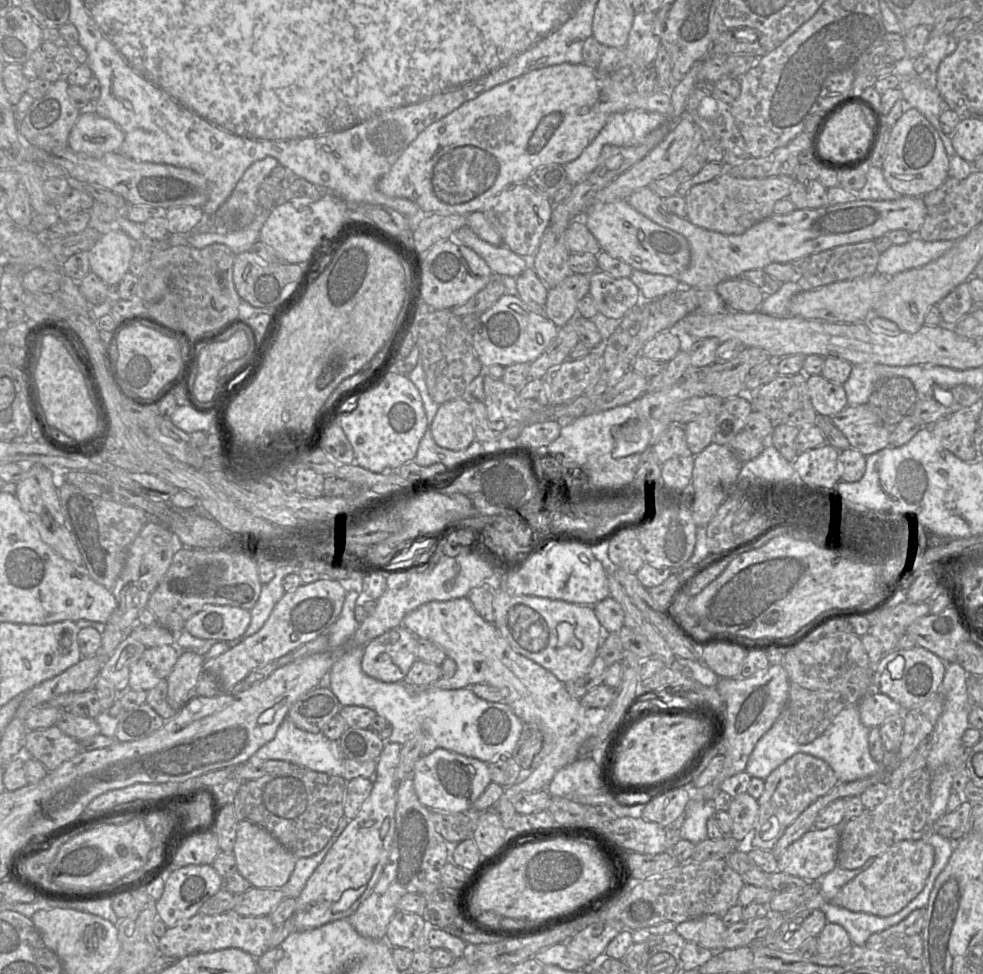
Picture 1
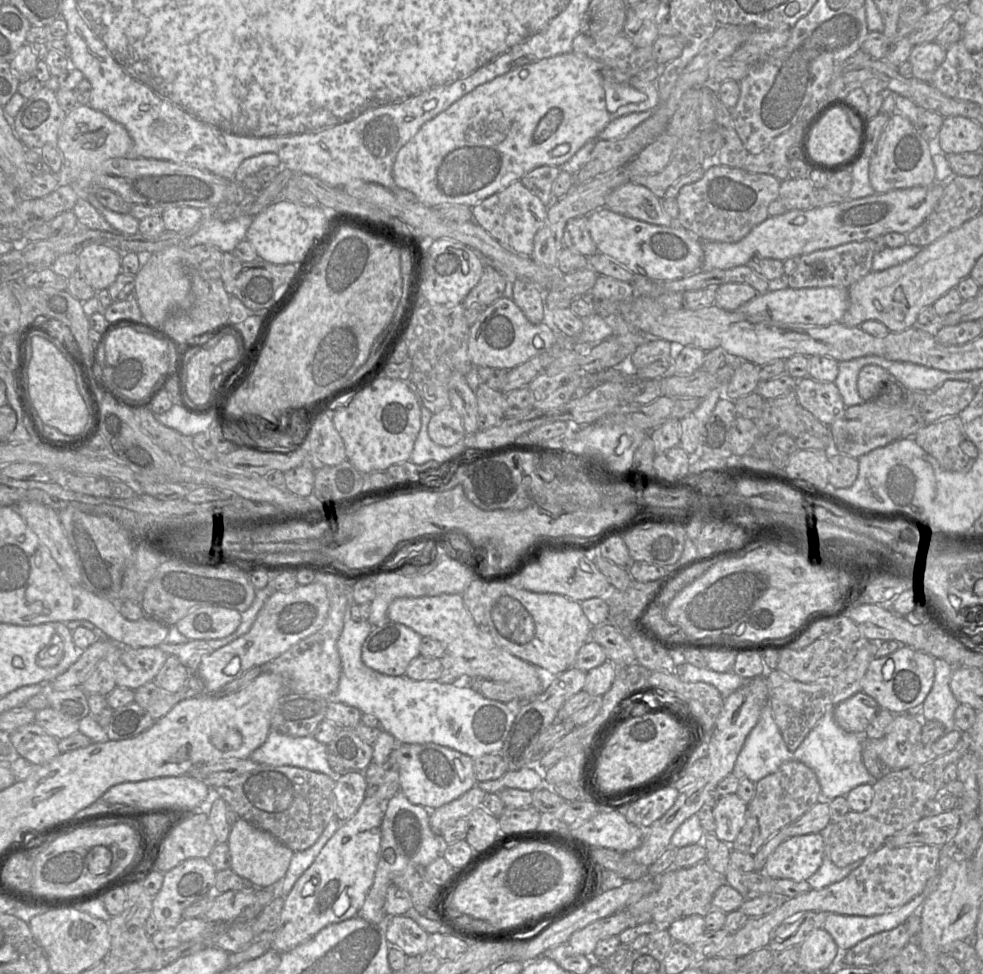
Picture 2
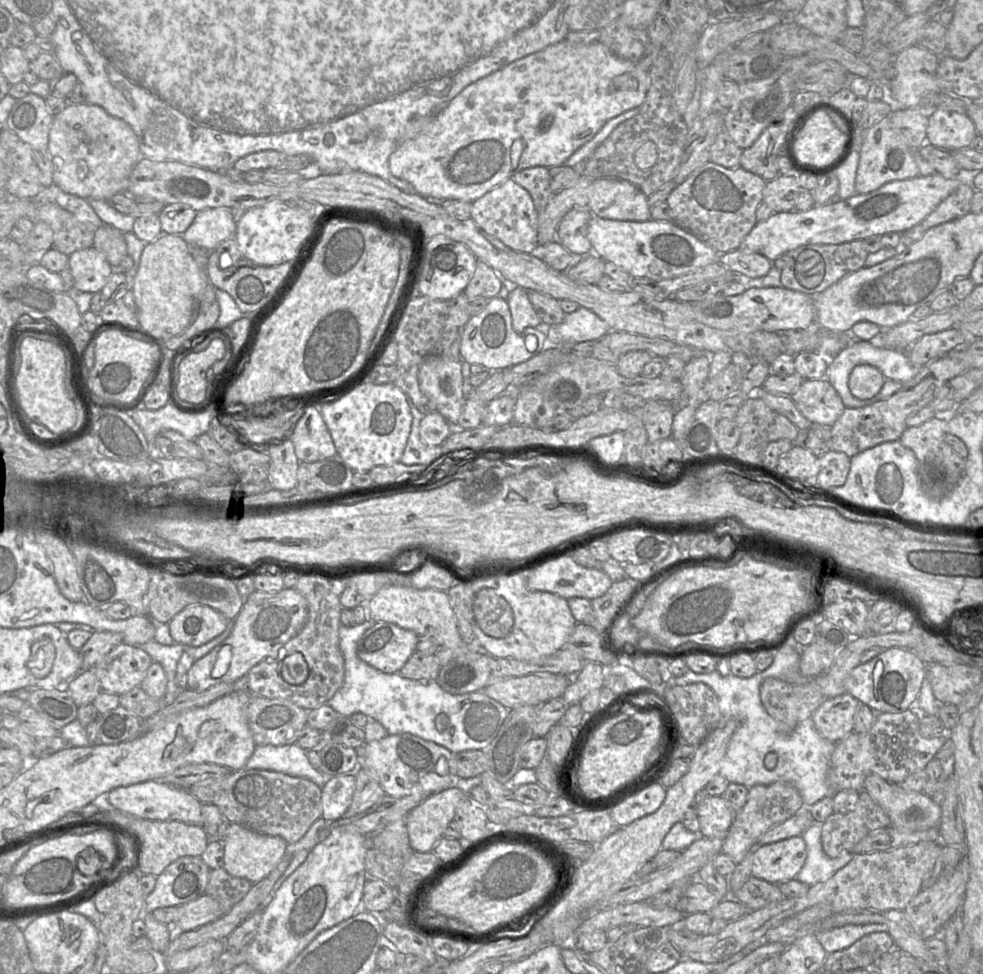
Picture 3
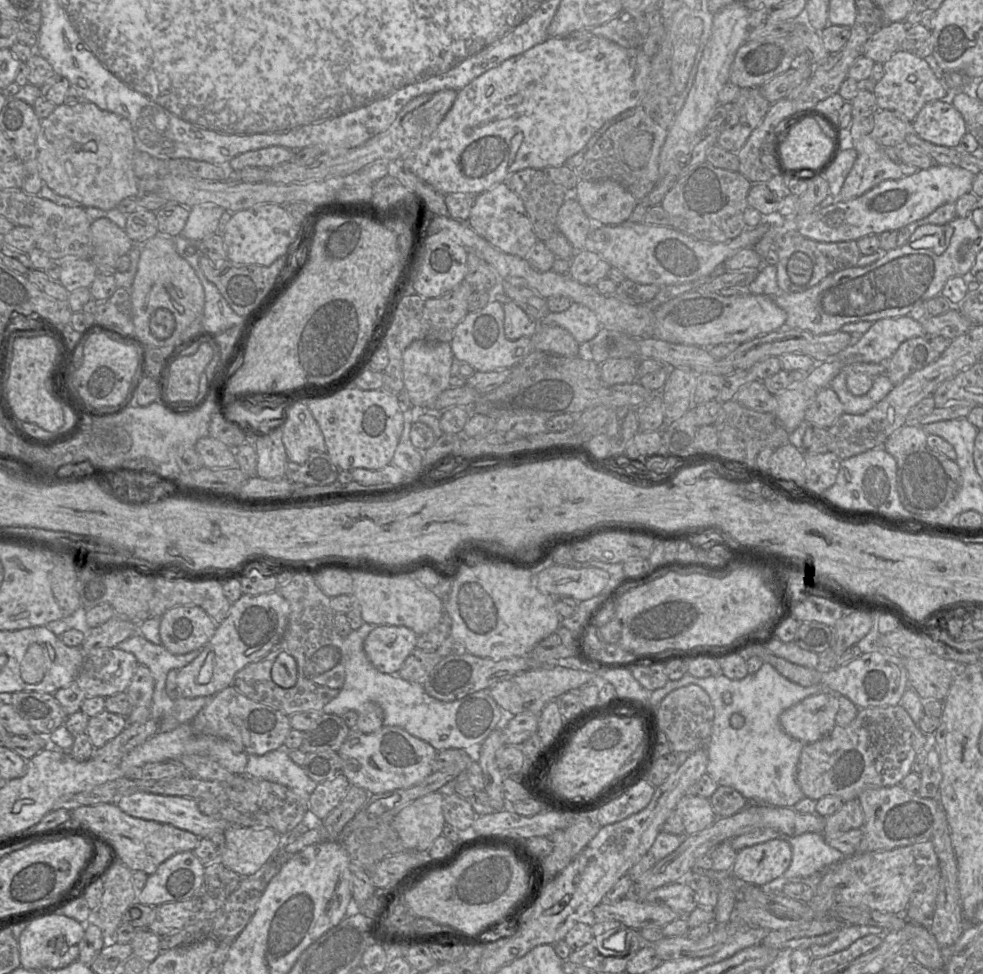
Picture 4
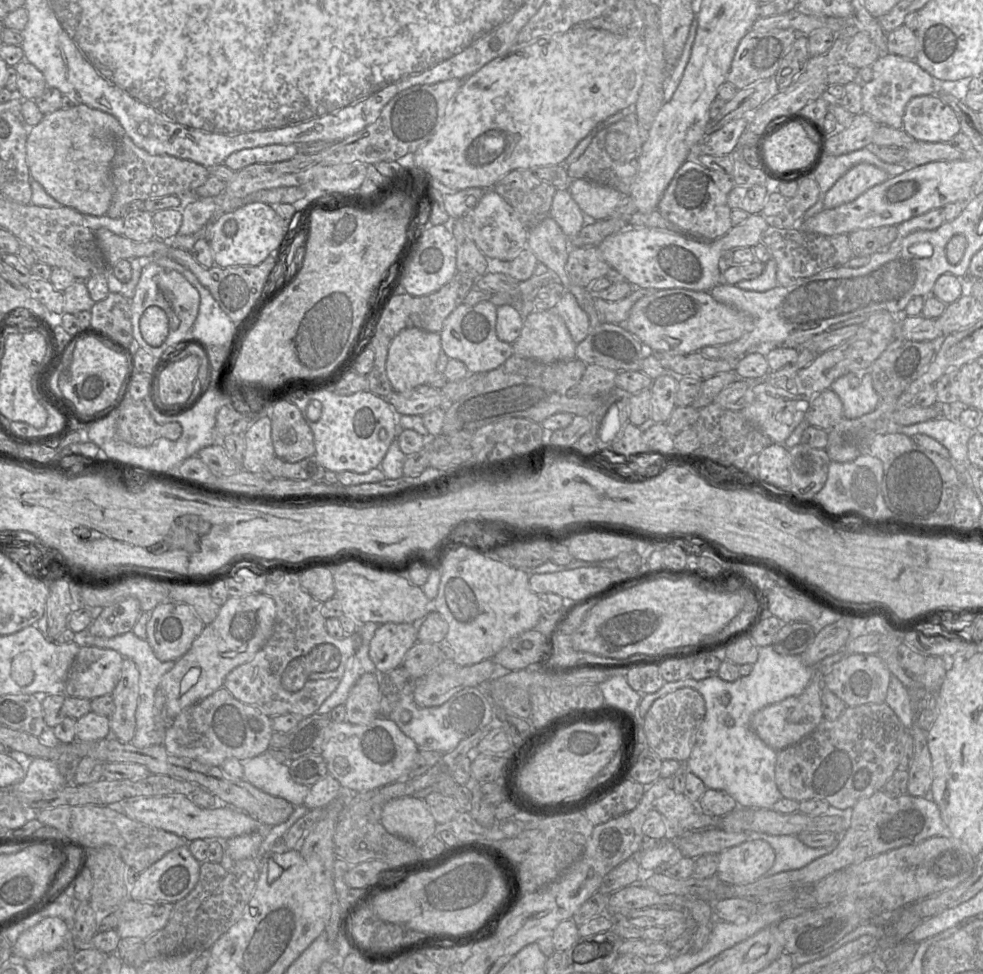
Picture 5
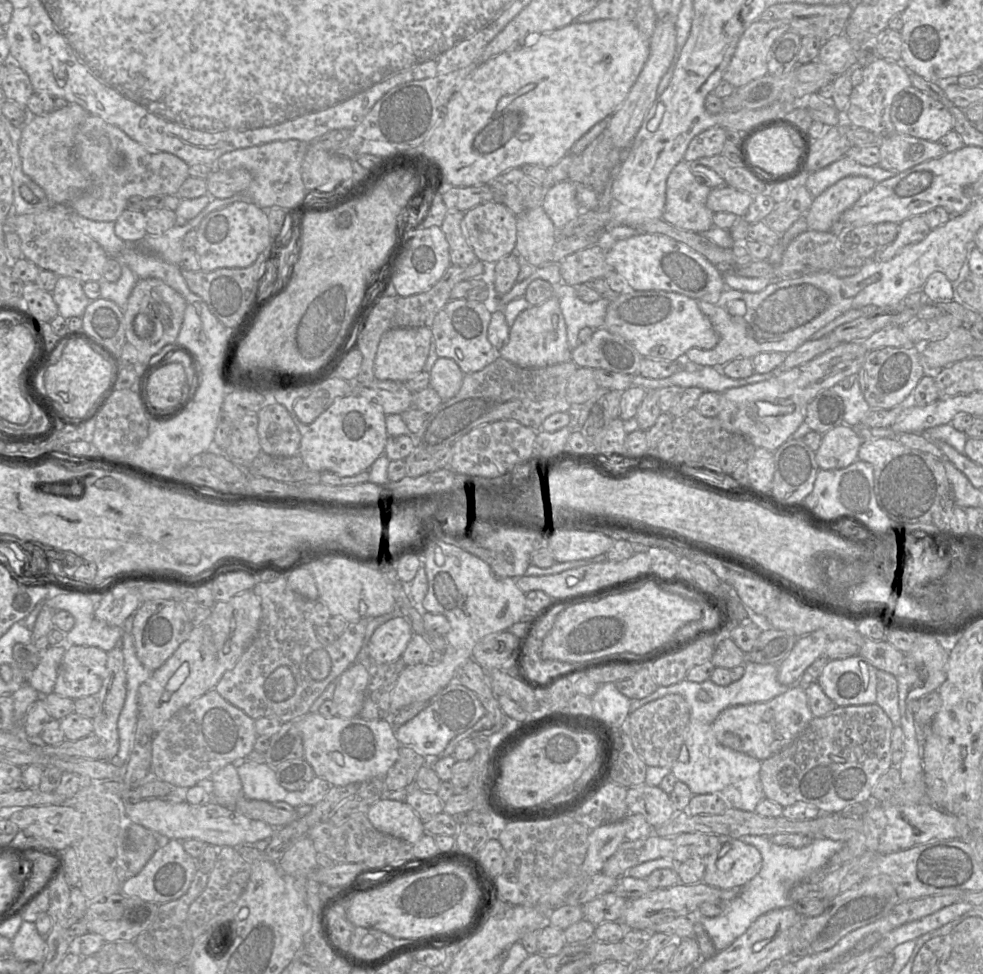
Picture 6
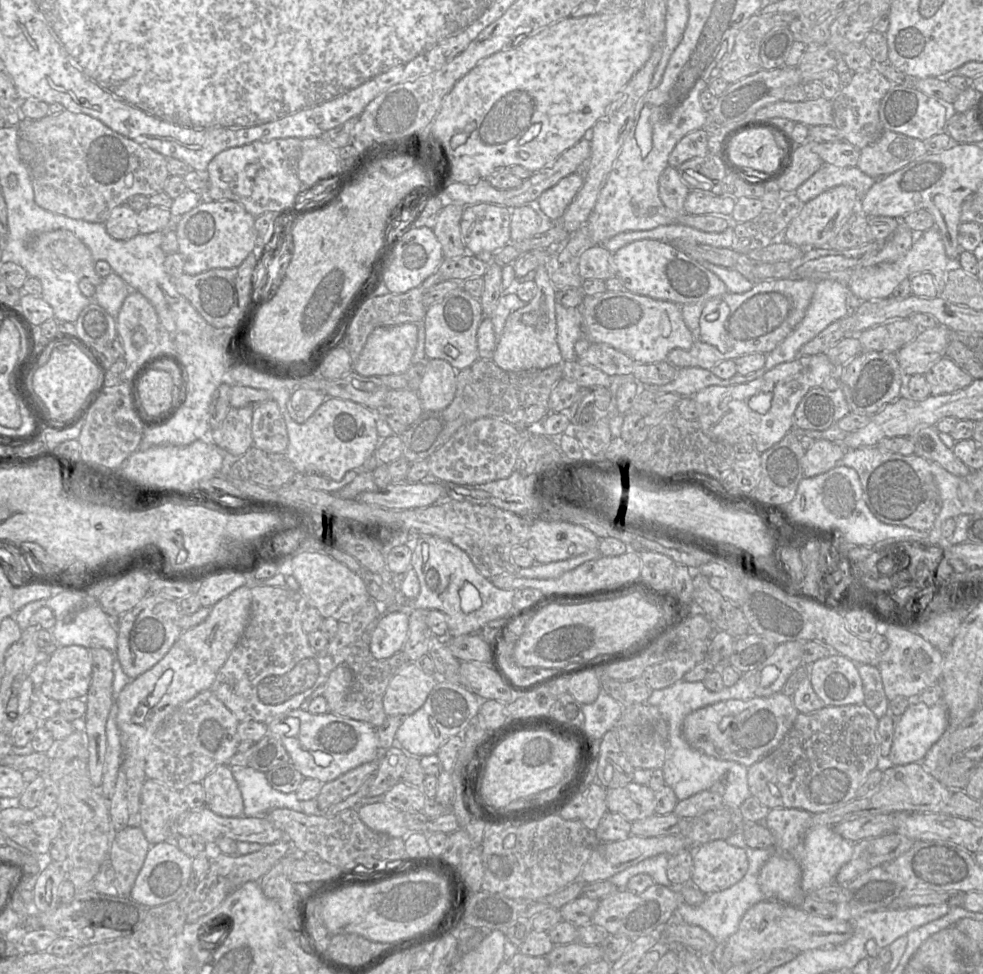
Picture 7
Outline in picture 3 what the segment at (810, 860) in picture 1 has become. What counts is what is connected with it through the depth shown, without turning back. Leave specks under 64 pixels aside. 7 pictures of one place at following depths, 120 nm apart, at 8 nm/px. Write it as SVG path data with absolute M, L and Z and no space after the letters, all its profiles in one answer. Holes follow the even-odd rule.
M801 836L762 845L753 853L752 876L778 885L794 879L806 857L806 844Z

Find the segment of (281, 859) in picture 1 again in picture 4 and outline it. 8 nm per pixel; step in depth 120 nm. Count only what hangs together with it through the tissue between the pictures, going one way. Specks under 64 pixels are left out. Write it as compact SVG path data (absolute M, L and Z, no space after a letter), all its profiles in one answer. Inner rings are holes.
M230 825L225 831L221 862L241 876L251 876L268 863L279 849L280 835L274 829Z

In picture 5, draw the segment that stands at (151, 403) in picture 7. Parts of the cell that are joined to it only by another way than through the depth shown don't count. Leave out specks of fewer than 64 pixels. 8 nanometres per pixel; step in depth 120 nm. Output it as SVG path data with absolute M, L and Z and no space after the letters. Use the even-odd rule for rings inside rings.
M189 355L160 370L154 380L156 401L164 407L186 401L194 392L199 368L199 358Z

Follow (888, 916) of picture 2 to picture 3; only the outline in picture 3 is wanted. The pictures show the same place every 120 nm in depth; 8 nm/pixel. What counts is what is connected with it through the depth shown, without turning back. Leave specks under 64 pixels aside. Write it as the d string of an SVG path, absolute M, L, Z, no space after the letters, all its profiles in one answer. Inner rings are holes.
M847 924L842 927L833 928L823 932L817 932L817 939L829 954L844 950L854 944L862 937L873 932L887 932L888 927L885 924Z

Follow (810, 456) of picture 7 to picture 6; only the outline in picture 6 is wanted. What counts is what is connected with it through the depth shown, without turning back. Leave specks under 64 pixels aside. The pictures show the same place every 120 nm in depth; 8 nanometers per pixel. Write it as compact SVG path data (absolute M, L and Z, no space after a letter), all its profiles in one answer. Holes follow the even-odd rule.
M846 424L837 426L822 435L815 457L820 470L837 470L850 466L858 460L863 443L855 431Z

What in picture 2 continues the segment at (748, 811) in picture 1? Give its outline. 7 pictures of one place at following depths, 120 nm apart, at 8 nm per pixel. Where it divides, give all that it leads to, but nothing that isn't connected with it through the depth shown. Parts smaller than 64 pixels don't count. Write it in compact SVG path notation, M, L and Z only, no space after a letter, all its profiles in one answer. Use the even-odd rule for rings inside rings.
M736 793L721 796L712 808L719 840L734 842L745 823L747 804Z

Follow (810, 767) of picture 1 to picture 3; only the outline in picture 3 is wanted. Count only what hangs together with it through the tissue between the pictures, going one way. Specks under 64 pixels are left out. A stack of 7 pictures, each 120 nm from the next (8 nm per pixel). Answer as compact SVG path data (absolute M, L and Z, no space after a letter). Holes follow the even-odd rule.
M774 782L769 785L755 785L749 788L748 798L723 839L721 852L731 857L735 864L742 861L759 838L775 825L796 814L804 802L799 791L786 782Z

